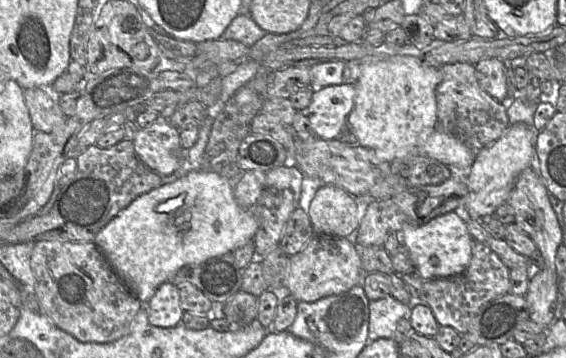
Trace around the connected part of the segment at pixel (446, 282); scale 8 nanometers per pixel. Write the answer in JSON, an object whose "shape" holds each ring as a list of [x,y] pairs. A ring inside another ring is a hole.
{"shape":[[[473,240],[472,255],[468,267],[460,274],[425,280],[419,302],[433,312],[439,326],[450,326],[460,335],[468,333],[469,327],[480,308],[487,302],[511,292],[510,269],[485,243]]]}

